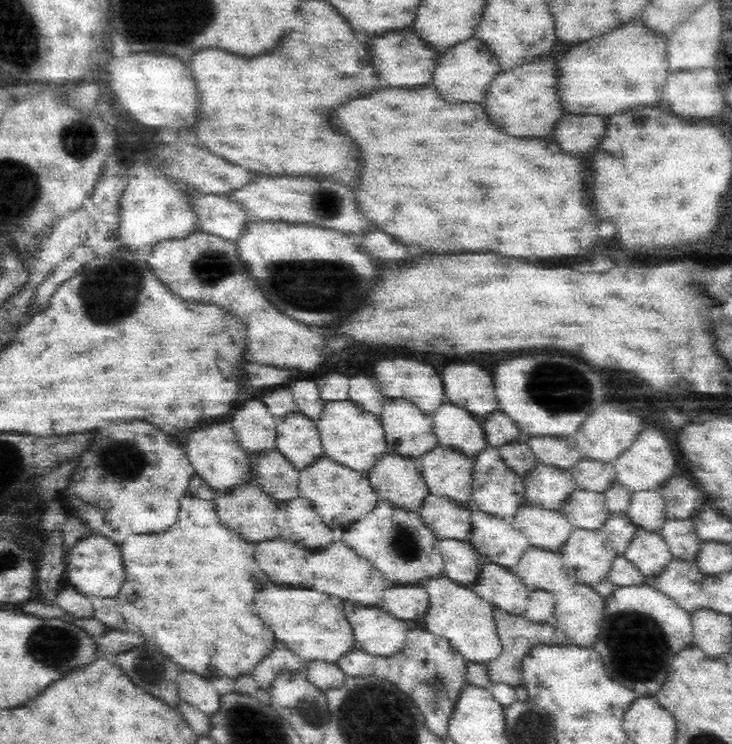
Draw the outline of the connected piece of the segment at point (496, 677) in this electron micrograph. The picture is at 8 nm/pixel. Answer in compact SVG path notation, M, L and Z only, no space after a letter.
M498 607L494 608L493 613L503 649L494 660L486 664L487 675L491 681L502 681L513 687L522 685L522 659L532 648L538 648L541 645L572 643L572 639L564 631L559 629L558 626L552 627L544 623L534 623L526 619L524 614L516 616Z

